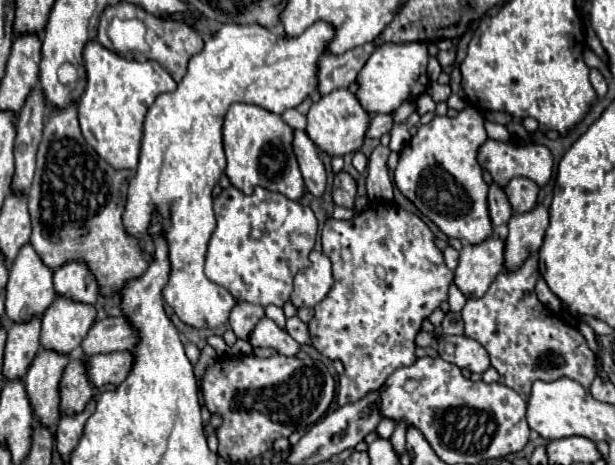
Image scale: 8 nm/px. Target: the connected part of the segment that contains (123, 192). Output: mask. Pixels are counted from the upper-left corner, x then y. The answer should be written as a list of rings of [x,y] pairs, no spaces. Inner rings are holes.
[[[69,105],[63,109],[51,107],[43,129],[43,141],[37,153],[37,171],[33,177],[33,185],[29,189],[29,205],[27,205],[31,213],[31,225],[33,225],[31,245],[35,247],[43,263],[51,269],[57,269],[71,259],[85,261],[91,273],[97,277],[99,291],[105,295],[109,295],[111,291],[119,291],[127,279],[141,275],[147,269],[145,251],[141,247],[141,241],[131,233],[127,233],[121,219],[123,209],[127,205],[127,185],[133,177],[135,177],[135,171],[113,169],[95,153],[91,145],[87,145],[77,123],[75,105]]]

